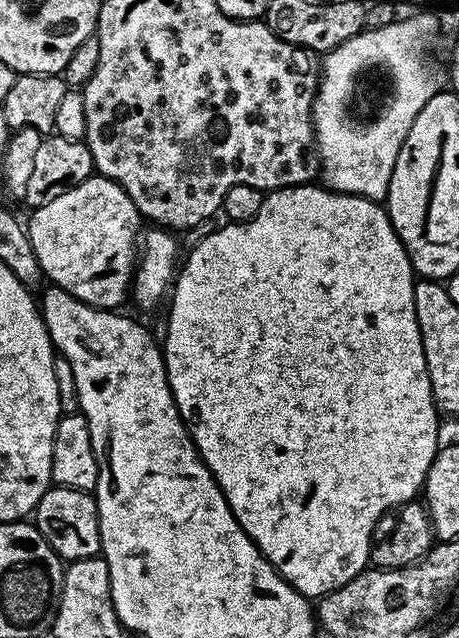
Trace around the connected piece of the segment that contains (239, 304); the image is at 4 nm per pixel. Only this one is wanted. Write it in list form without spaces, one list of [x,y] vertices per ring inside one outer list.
[[[321,185],[270,191],[255,218],[246,223],[226,222],[224,226],[194,245],[175,276],[165,343],[163,339],[165,372],[181,421],[189,428],[197,452],[225,494],[231,513],[271,566],[300,595],[316,601],[366,570],[377,522],[389,510],[392,512],[418,498],[439,448],[439,412],[433,404],[421,330],[415,317],[415,272],[401,238],[391,225],[389,212],[380,202],[364,199],[362,195],[343,195]]]

